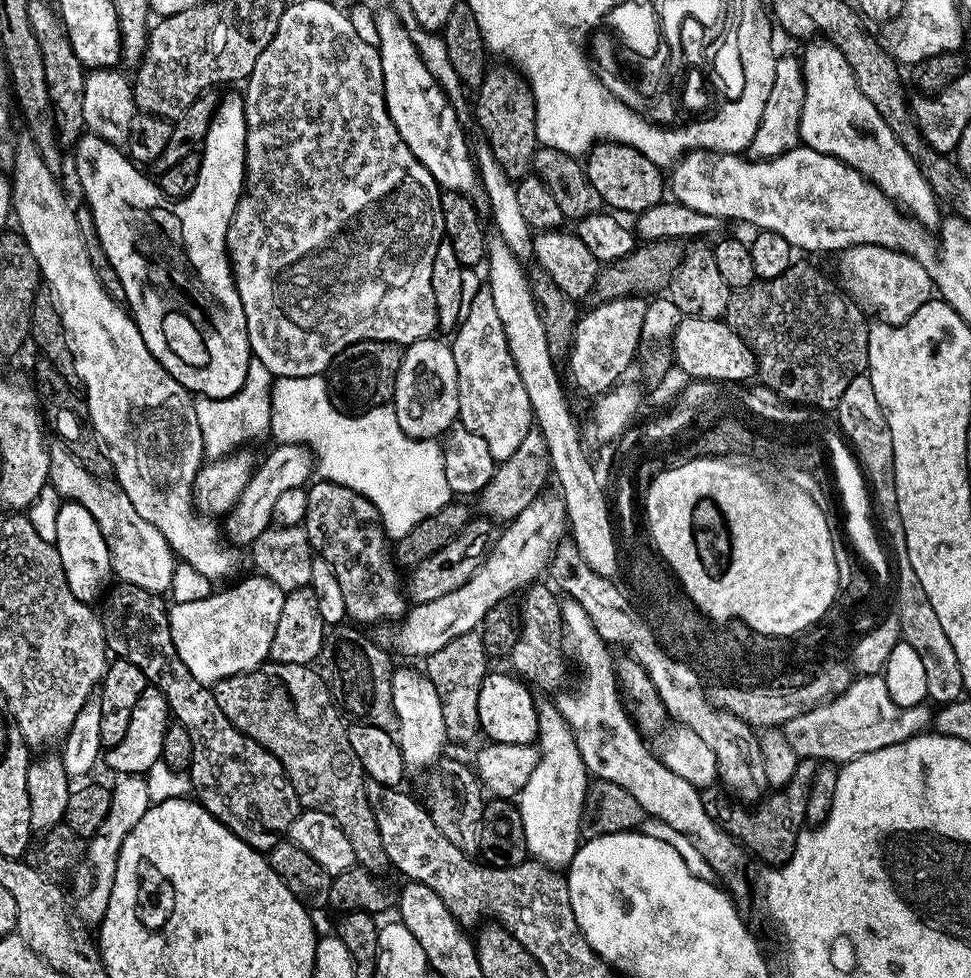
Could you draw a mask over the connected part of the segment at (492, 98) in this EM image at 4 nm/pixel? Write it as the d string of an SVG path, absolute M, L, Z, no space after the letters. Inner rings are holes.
M507 62L499 63L489 67L482 86L475 89L474 112L476 108L476 122L484 131L483 143L490 146L505 174L517 182L532 172L532 159L538 147L536 99L519 68Z

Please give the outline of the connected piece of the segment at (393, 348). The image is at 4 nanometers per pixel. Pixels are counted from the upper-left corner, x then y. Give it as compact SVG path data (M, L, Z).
M359 340L346 346L346 350L334 357L326 373L331 395L341 405L349 404L352 410L385 407L396 395L396 379L403 357L404 348L389 340Z

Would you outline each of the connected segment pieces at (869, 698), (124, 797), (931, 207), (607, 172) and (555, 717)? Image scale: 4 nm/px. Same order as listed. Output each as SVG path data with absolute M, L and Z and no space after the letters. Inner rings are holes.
M857 675L841 696L834 696L830 700L819 704L817 708L806 710L806 714L798 714L789 724L783 725L782 732L796 751L797 757L815 760L817 762L847 762L857 760L862 754L870 754L874 750L882 750L886 746L900 744L912 736L919 736L924 728L933 723L933 709L928 709L927 703L918 706L898 706L894 698L890 698L890 690L886 686L883 675Z
M121 775L117 780L120 781L111 785L110 814L106 814L106 822L102 822L100 829L87 841L86 857L75 873L77 876L74 916L84 926L89 926L88 924L99 926L104 921L106 906L110 906L110 890L114 890L114 876L118 866L118 854L122 850L122 842L126 842L126 836L130 834L130 830L138 826L142 814L146 814L148 805L152 803L143 775Z
M823 38L813 39L802 51L802 63L804 65L804 101L802 102L802 118L800 119L800 144L806 148L813 148L822 154L830 154L838 158L842 163L848 164L854 170L858 170L878 190L882 190L890 197L892 203L899 206L905 213L911 214L919 220L925 228L932 230L941 223L941 201L938 199L932 187L926 182L922 170L910 158L910 154L898 142L894 130L886 126L882 114L874 110L874 102L862 94L858 82L854 78L854 70L846 62L842 50Z
M613 140L599 141L586 154L586 167L590 186L594 186L605 205L617 213L639 214L665 199L666 176L665 173L660 173L663 172L661 165L646 158L646 154L642 154L634 146L619 144Z
M541 703L536 713L540 761L518 795L522 830L526 830L526 846L531 859L538 860L549 868L564 870L582 843L580 822L586 809L585 796L590 773L582 762L576 736L556 709L555 703Z

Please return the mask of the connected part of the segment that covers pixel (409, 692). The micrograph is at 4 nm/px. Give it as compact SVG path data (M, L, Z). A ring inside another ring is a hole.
M396 666L392 669L392 697L396 711L396 732L400 748L404 751L405 765L409 769L431 769L441 759L440 751L448 740L446 722L442 722L442 702L436 687L429 682L423 671L416 669L415 672L412 668Z

